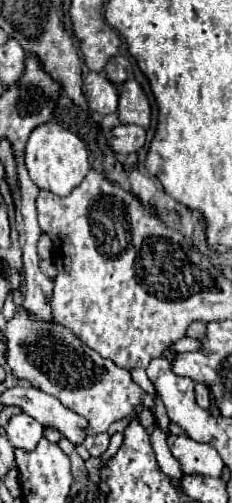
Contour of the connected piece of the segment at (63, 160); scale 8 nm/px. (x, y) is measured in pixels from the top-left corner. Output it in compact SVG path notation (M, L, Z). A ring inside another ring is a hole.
M42 123L38 125L26 143L24 149L24 163L26 169L30 173L30 179L46 191L52 191L60 197L66 197L74 187L78 187L82 183L82 179L86 177L86 173L90 171L90 163L88 163L88 149L82 143L82 139L74 133L70 133L68 129L60 127L58 123Z

